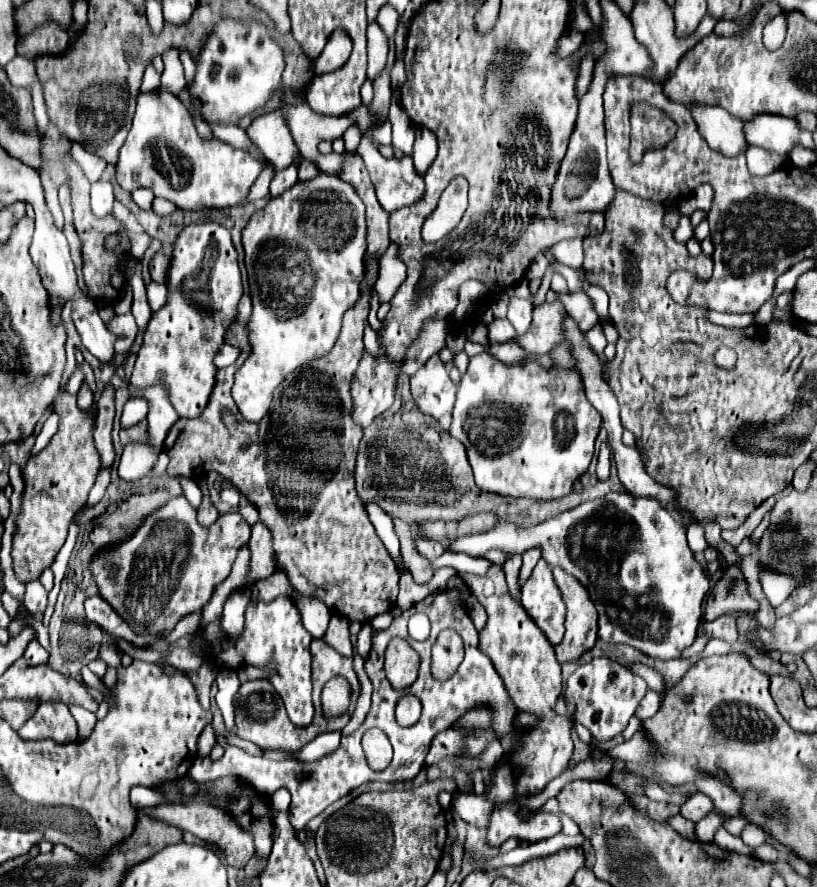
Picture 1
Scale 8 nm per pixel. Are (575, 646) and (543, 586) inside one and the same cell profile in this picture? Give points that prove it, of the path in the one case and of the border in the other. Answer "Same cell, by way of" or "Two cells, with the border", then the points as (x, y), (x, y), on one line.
Two cells, with the border (552, 569), (555, 584), (561, 591), (562, 601), (566, 606), (566, 620), (564, 623), (566, 632), (560, 645), (554, 647)

